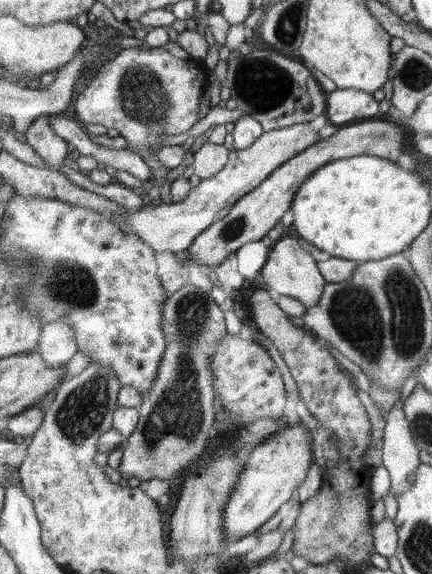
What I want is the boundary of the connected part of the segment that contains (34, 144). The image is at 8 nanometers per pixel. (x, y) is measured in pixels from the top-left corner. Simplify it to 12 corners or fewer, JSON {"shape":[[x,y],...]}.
{"shape":[[50,115],[36,118],[24,135],[47,168],[57,170],[68,143],[54,134]]}

